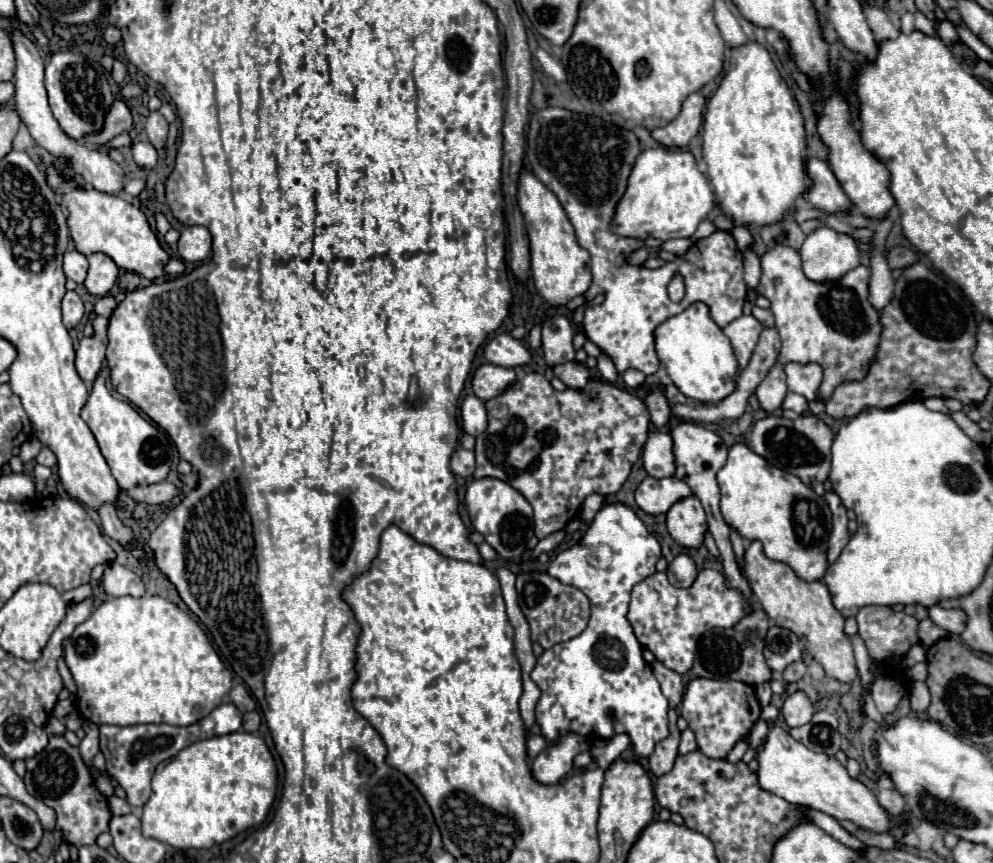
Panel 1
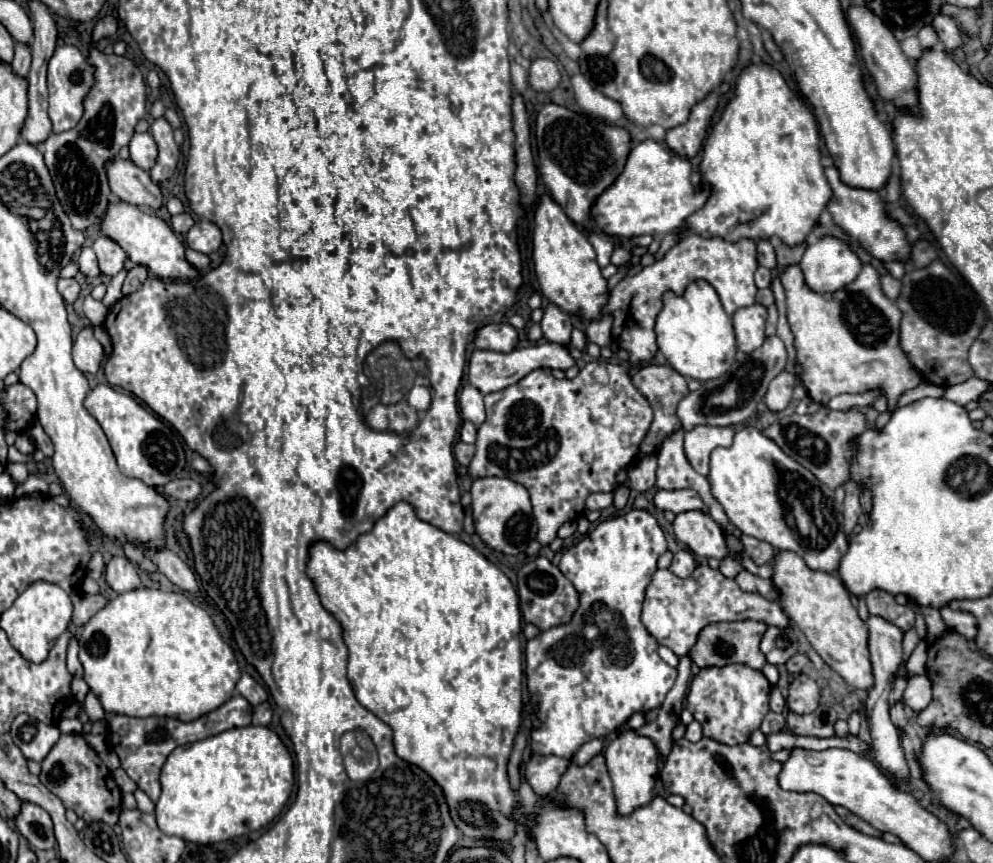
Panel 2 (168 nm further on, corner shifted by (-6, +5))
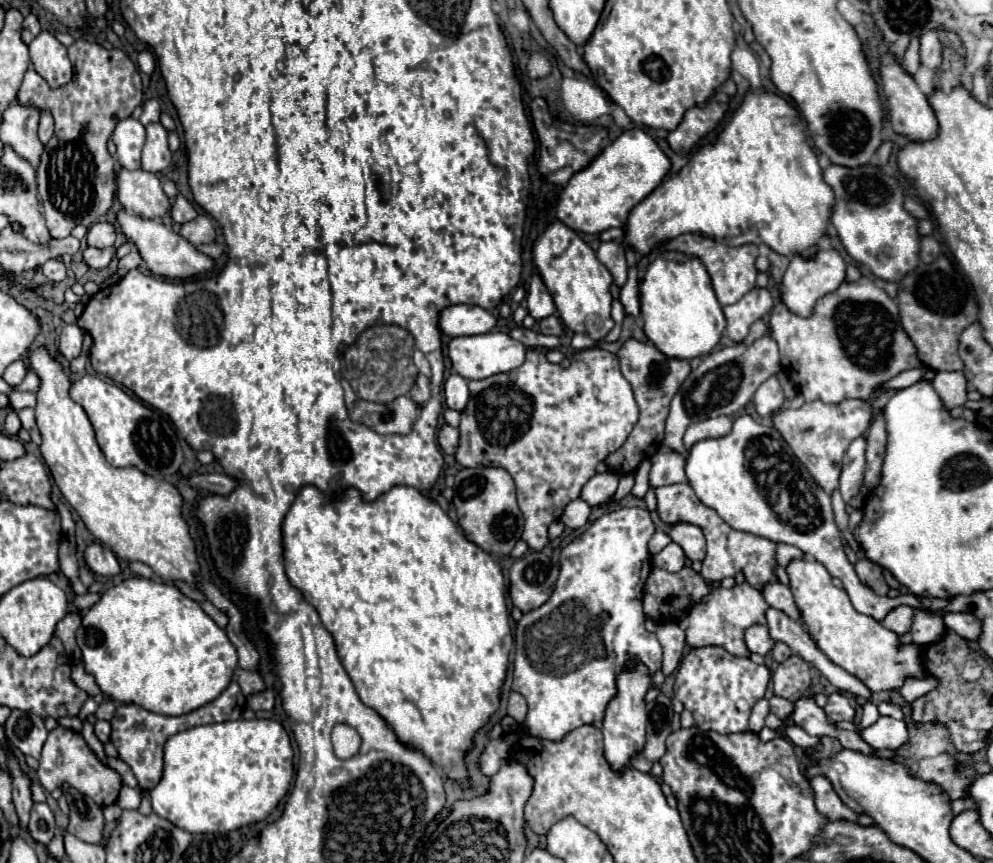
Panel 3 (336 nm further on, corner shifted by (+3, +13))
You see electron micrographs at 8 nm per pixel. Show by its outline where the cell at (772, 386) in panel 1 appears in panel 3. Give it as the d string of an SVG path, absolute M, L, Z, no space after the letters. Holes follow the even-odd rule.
M772 375L768 381L764 381L756 395L754 395L754 405L756 405L756 411L760 417L766 417L766 415L772 415L776 413L784 403L784 393L782 393L782 387L780 387L780 381L776 375Z

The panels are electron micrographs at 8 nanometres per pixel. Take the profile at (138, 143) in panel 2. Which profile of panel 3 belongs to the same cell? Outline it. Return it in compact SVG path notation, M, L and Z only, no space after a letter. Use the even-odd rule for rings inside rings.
M128 117L116 125L112 133L112 141L116 143L118 159L122 167L140 169L140 151L144 147L144 139L146 139L146 131L138 119Z

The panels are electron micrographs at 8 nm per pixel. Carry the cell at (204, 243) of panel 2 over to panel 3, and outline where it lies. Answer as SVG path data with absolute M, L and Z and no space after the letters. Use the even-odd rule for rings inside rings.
M198 215L196 219L188 221L182 225L180 235L190 241L192 245L202 245L202 243L212 243L216 239L216 231L212 225L212 219L208 215Z

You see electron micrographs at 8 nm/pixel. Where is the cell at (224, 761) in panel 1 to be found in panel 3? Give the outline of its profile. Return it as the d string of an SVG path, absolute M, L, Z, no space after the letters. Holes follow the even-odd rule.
M238 719L216 725L192 727L172 735L164 745L164 771L160 783L150 791L152 809L162 819L188 833L228 833L258 823L288 793L294 773L294 751L284 727L272 719Z

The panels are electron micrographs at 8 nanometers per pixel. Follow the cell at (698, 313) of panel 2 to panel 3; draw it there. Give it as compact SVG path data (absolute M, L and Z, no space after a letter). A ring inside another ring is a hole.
M660 253L640 283L640 309L646 337L672 359L692 361L714 351L726 329L722 307L714 295L706 267L684 253Z

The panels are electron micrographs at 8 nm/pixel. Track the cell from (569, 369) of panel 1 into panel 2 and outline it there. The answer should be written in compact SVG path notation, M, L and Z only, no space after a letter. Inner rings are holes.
M541 343L541 345L533 345L533 347L513 349L509 353L475 349L471 353L471 357L469 357L469 383L473 387L477 387L481 393L493 393L493 391L499 391L503 387L509 387L509 385L521 381L533 369L541 369L541 367L549 367L549 369L569 369L573 365L575 365L575 361L569 355L567 347L557 345L557 343Z

